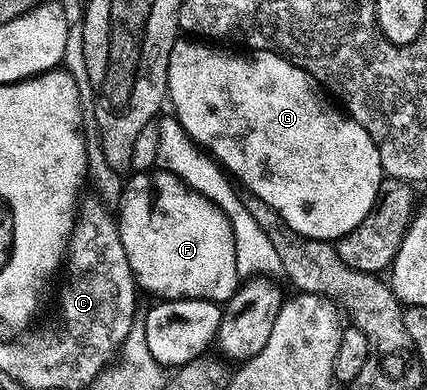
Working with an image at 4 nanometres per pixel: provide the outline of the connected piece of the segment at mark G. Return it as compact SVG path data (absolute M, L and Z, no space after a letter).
M187 36L180 37L173 44L173 52L169 52L167 69L167 96L169 106L175 109L172 110L173 117L183 125L188 136L198 146L203 147L244 191L265 200L265 204L269 204L269 208L276 210L281 220L285 220L285 224L293 228L293 232L306 238L320 238L323 242L338 240L349 232L353 232L353 228L357 228L357 224L361 224L361 220L365 220L365 216L374 210L379 196L379 186L385 177L381 168L381 156L377 152L377 144L373 144L373 136L369 136L369 132L365 132L365 128L361 128L357 120L353 120L351 115L340 109L326 93L321 92L312 78L297 64L293 64L290 58L275 54L272 50L251 50L243 52L247 54L234 54L233 51L222 50L219 46L222 45L212 44L207 40L192 40Z

